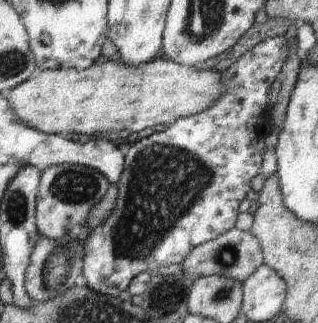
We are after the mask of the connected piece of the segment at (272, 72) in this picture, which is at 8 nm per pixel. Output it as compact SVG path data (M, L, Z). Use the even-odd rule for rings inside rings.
M284 36L266 39L250 50L244 53L238 61L232 64L222 73L222 88L224 94L213 104L201 113L178 119L162 132L155 132L149 137L142 138L131 145L129 152L124 157L124 168L118 181L118 196L115 207L112 209L111 215L97 227L91 229L84 245L82 273L87 280L86 286L97 293L117 297L121 295L125 289L129 287L134 277L143 272L155 272L155 269L165 267L167 265L181 265L187 254L195 246L201 245L206 241L215 239L217 236L223 235L226 231L235 228L237 215L239 215L239 203L251 190L251 178L261 173L261 162L263 161L263 153L266 151L265 138L273 131L274 125L267 112L267 95L271 84L275 79L281 76L282 65L288 56L289 45L286 43Z

